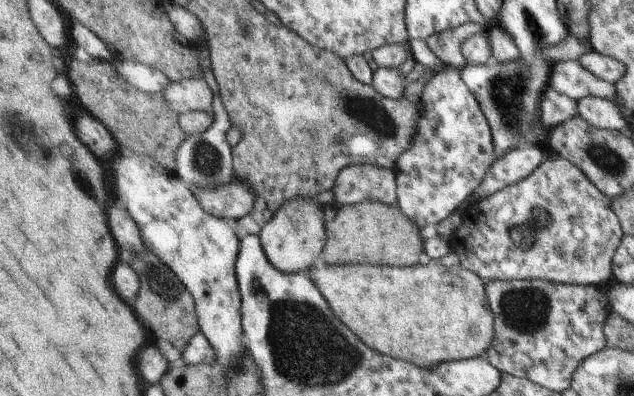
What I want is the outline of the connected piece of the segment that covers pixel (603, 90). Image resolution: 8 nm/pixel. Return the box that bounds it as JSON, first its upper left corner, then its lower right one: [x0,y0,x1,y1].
[547,61,616,101]

